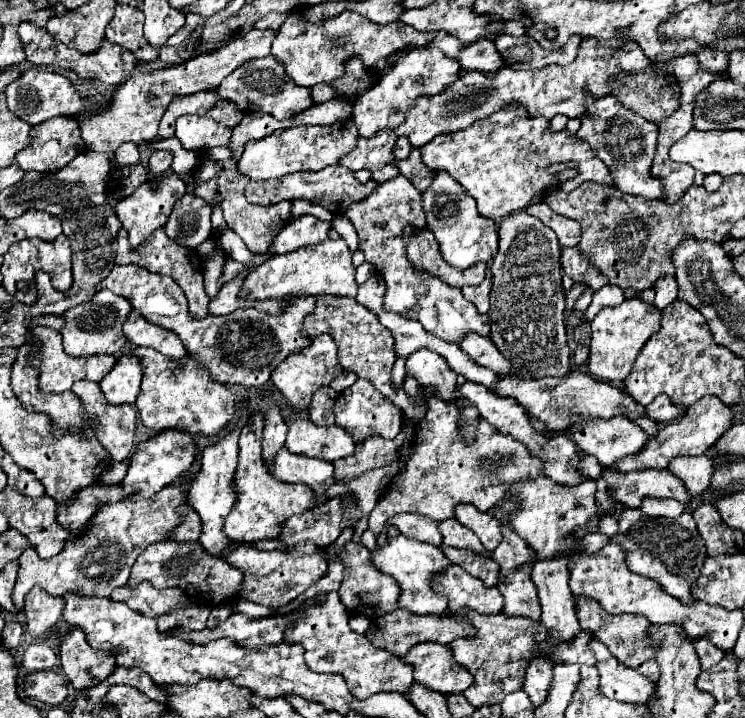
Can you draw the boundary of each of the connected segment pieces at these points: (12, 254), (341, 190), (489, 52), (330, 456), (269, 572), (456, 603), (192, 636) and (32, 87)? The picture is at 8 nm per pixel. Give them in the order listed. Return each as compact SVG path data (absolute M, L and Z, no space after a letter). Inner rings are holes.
M62 234L54 242L44 242L44 240L22 240L18 244L12 244L10 250L4 254L4 264L2 264L2 286L6 288L8 294L14 294L18 290L18 282L32 284L36 280L36 272L48 272L52 286L58 292L66 292L72 286L72 268L70 268L70 242Z
M326 166L318 172L296 172L296 174L288 174L284 178L278 178L278 180L264 180L264 182L252 182L250 180L246 186L246 198L252 204L264 204L264 206L280 202L280 200L304 198L304 200L310 200L310 202L316 202L316 204L328 208L332 214L342 214L352 202L366 198L376 188L378 188L376 180L368 180L366 184L362 184L356 180L354 172L348 168Z
M480 38L474 44L462 44L458 54L458 62L462 70L478 70L478 72L496 72L500 54L490 38Z
M296 420L290 424L286 448L292 454L334 462L354 452L354 440L350 440L350 434L346 434L344 428L316 426L310 420Z
M244 544L236 552L224 556L224 560L246 572L246 580L242 584L242 592L238 592L238 598L246 598L254 604L270 608L278 608L292 602L294 598L304 594L310 586L314 586L328 570L326 560L318 556L318 546L314 544L300 544L294 550L290 548L290 552L262 552Z
M450 566L438 580L434 580L442 592L450 596L450 608L468 606L480 614L500 614L502 612L502 594L498 588L486 588L482 580L470 576L460 566Z
M232 614L224 624L210 630L204 628L200 632L184 632L182 628L174 628L170 634L180 640L190 640L194 644L208 644L218 638L230 638L242 648L260 648L262 644L280 644L282 628L286 626L286 616L266 616L266 618L250 618L244 614Z
M30 68L22 74L22 78L14 80L12 84L8 84L6 88L6 96L8 96L8 108L22 120L26 120L28 124L36 126L44 120L56 118L56 116L70 116L70 118L78 118L84 114L84 98L78 94L78 90L74 88L74 84L56 72L44 72L40 68Z

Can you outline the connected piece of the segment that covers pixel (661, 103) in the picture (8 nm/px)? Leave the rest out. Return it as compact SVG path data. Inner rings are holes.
M652 64L646 70L632 72L610 84L612 96L616 96L628 110L654 124L660 124L678 110L680 86L662 84L662 76Z

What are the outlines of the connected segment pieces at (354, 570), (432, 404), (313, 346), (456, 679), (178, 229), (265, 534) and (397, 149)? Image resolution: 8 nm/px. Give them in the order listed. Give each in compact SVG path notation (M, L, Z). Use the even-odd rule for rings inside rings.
M350 540L342 546L342 550L338 552L338 558L344 566L344 580L342 580L342 586L340 586L338 594L340 594L340 600L342 600L344 608L350 614L364 614L370 620L374 620L374 618L382 618L384 614L390 614L398 608L400 588L398 588L398 584L392 576L382 574L382 572L378 572L378 568L374 568L368 548Z
M430 398L428 410L418 422L416 442L412 456L406 462L404 472L398 472L382 492L378 504L370 512L368 530L380 534L386 520L400 512L414 512L428 520L442 522L454 518L458 504L472 504L486 512L506 492L510 480L522 480L522 476L540 476L542 464L530 456L528 448L512 436L500 434L494 426L482 420L474 444L462 444L458 440L458 408L444 400Z
M320 334L310 340L310 344L298 352L292 352L274 372L272 372L272 382L276 388L286 396L286 400L296 408L296 410L306 410L310 404L310 396L320 388L328 386L332 378L342 374L342 366L338 364L336 358L336 344L328 334Z
M432 642L418 644L404 656L404 662L414 666L416 682L442 694L464 692L472 684L470 672L456 664L450 646Z
M188 194L188 204L182 204L182 202L174 204L164 230L180 246L196 248L212 232L210 214L212 214L212 208L208 206L208 202L204 202L194 194ZM200 208L202 208L202 222L198 222Z
M254 414L250 424L240 434L240 456L234 474L236 502L224 522L224 534L236 542L278 538L284 520L302 514L316 504L316 494L306 484L286 484L270 478L264 466L264 458L260 454L260 440L262 440L262 416Z
M398 136L398 140L396 140L396 146L394 146L394 150L392 150L392 156L394 156L394 160L398 162L398 160L406 158L406 156L410 154L410 150L412 150L412 146L410 146L410 140L408 140L406 136Z

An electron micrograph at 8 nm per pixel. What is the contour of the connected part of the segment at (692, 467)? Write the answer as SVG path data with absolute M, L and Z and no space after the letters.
M676 456L670 460L668 470L682 480L690 496L702 494L710 484L710 472L714 470L712 460L708 456Z

